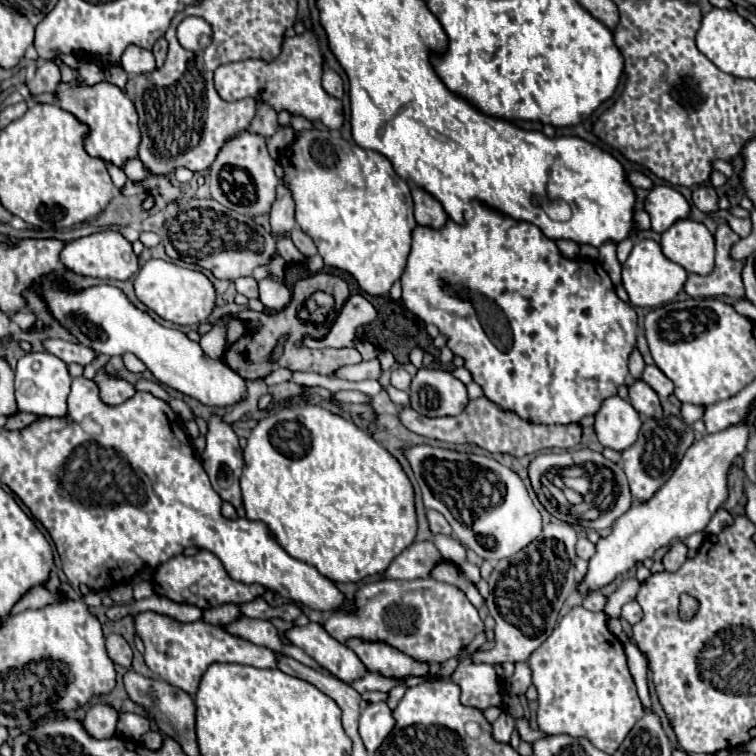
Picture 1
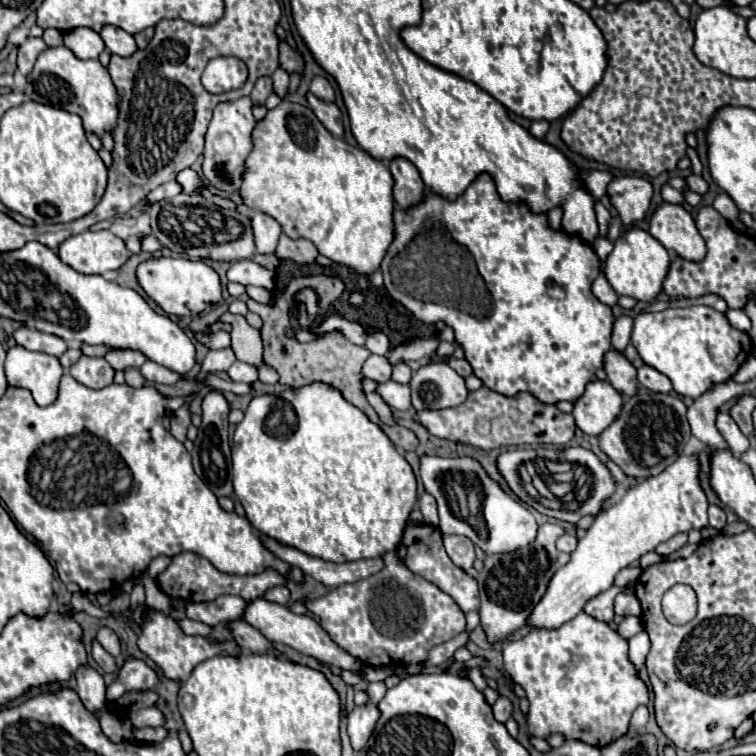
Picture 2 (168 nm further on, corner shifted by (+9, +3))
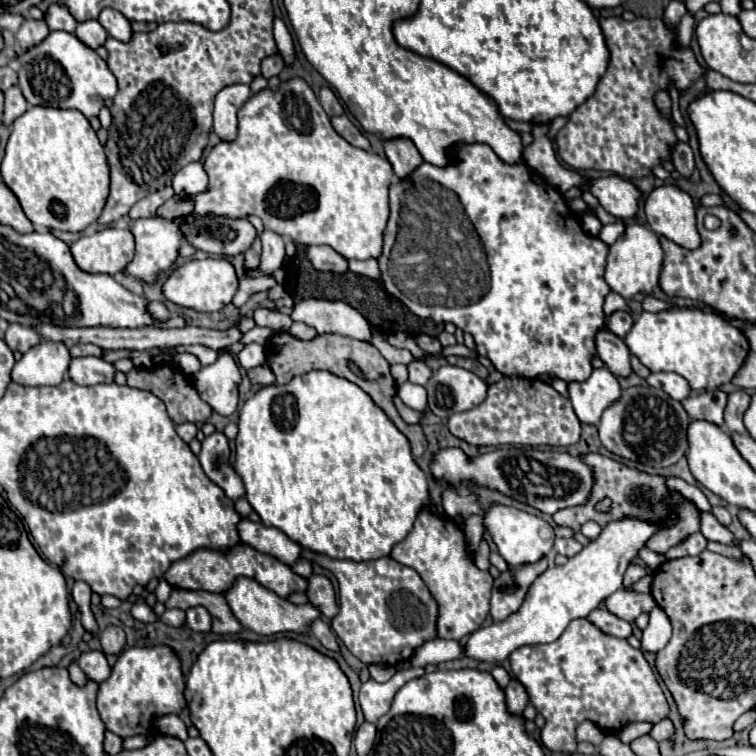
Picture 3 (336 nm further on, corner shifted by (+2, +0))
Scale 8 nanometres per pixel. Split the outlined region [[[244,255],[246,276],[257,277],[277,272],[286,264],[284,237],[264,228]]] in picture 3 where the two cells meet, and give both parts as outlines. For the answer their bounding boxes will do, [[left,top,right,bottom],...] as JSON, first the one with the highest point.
[[246,228,286,277],[243,238,262,271]]

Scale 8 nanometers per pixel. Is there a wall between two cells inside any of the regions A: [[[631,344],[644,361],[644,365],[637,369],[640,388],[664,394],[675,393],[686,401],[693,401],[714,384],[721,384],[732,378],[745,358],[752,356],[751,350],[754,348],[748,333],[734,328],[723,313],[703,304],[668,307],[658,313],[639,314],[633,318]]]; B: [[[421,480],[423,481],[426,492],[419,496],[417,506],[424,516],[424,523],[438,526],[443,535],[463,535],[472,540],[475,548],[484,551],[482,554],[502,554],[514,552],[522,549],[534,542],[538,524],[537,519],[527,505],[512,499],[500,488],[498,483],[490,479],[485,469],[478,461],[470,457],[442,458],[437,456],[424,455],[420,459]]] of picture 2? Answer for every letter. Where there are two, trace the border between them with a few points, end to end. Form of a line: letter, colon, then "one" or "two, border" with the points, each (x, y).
A: two, border (644, 364), (659, 370), (670, 381), (673, 392)
B: two, border (426, 492), (429, 492), (436, 502), (438, 525)

